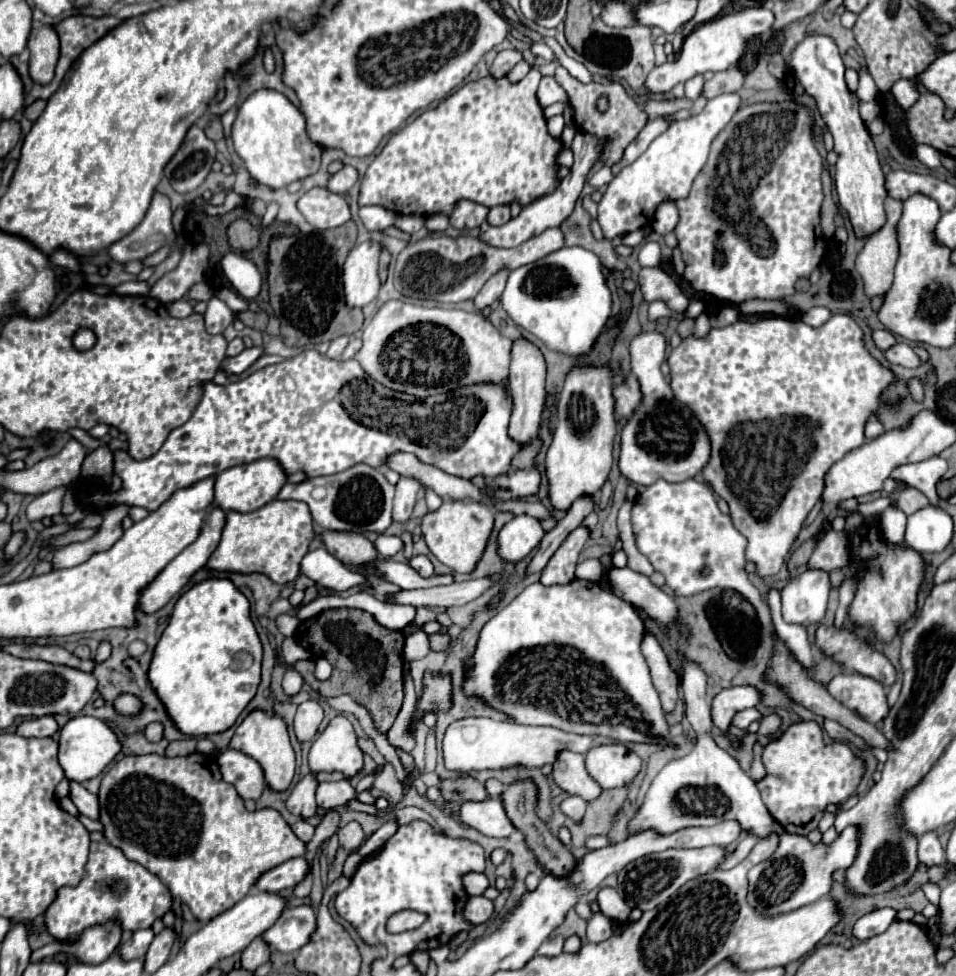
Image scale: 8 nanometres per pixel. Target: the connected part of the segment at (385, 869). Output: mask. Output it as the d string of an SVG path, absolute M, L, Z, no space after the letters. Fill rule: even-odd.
M411 821L409 825L399 825L397 833L387 839L379 853L373 853L361 861L349 887L335 897L335 909L355 927L367 945L385 945L393 957L429 951L447 945L457 933L469 933L475 927L463 915L467 903L463 875L483 871L485 855L481 845L435 833L425 821ZM403 909L427 913L429 919L419 929L391 935L387 931L387 919Z

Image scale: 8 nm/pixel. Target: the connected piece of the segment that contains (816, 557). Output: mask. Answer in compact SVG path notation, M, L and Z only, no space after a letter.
M829 529L827 535L817 543L815 553L809 559L809 567L813 569L841 569L849 563L849 539L843 531Z

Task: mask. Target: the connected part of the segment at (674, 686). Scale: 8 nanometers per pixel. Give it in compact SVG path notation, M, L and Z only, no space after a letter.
M645 635L643 643L641 643L641 653L647 661L647 667L651 671L651 679L653 685L661 697L663 703L663 711L671 713L675 709L675 703L679 699L679 675L671 669L669 659L665 655L665 651L661 649L659 641L653 635Z

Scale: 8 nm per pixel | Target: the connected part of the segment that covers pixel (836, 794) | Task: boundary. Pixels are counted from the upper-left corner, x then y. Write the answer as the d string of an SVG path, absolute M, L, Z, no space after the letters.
M815 721L793 723L777 739L769 741L763 747L763 765L767 769L767 775L761 781L757 781L763 803L769 809L769 813L773 815L773 819L787 833L795 833L795 835L809 835L813 829L817 829L821 817L825 815L827 805L833 803L841 811L841 805L853 795L853 791L857 789L857 785L861 783L863 773L865 773L865 761L859 759L849 749L847 743L831 743L831 745L823 743L821 727Z

